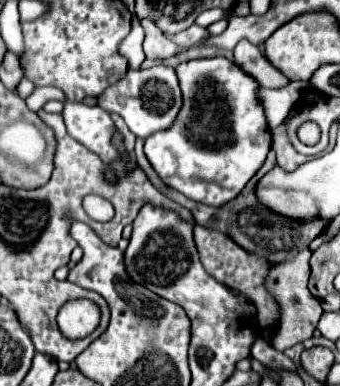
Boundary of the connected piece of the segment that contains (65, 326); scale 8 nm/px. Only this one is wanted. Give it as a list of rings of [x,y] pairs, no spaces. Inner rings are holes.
[[[69,301],[61,307],[57,325],[65,339],[79,341],[95,331],[99,323],[99,309],[89,301]]]

